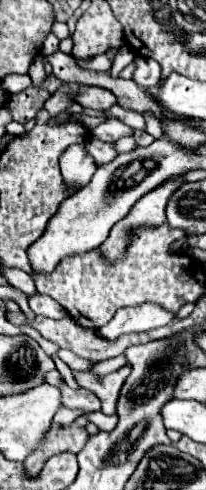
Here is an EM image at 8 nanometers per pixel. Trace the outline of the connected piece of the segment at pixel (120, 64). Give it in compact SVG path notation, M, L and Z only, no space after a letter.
M124 44L124 46L118 50L116 58L114 58L114 66L112 66L112 70L110 70L112 78L118 78L118 72L120 72L124 66L128 66L132 60L134 60L134 52Z

